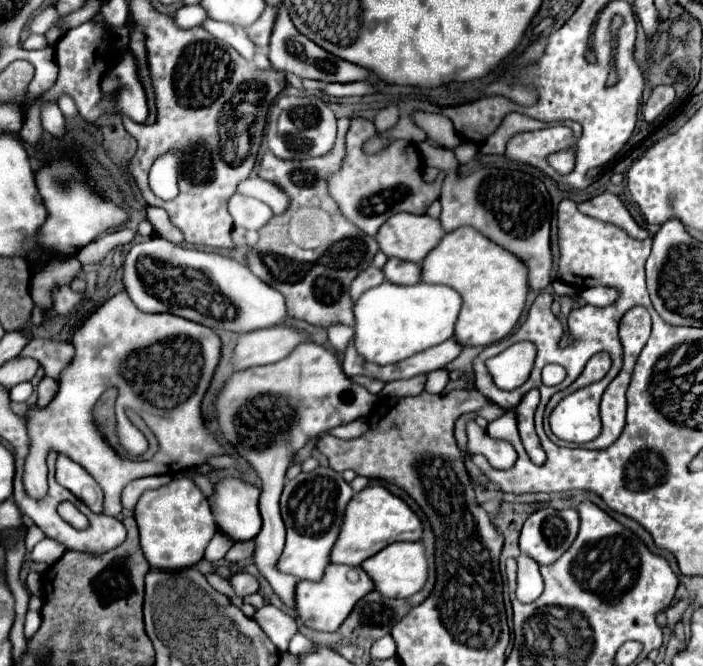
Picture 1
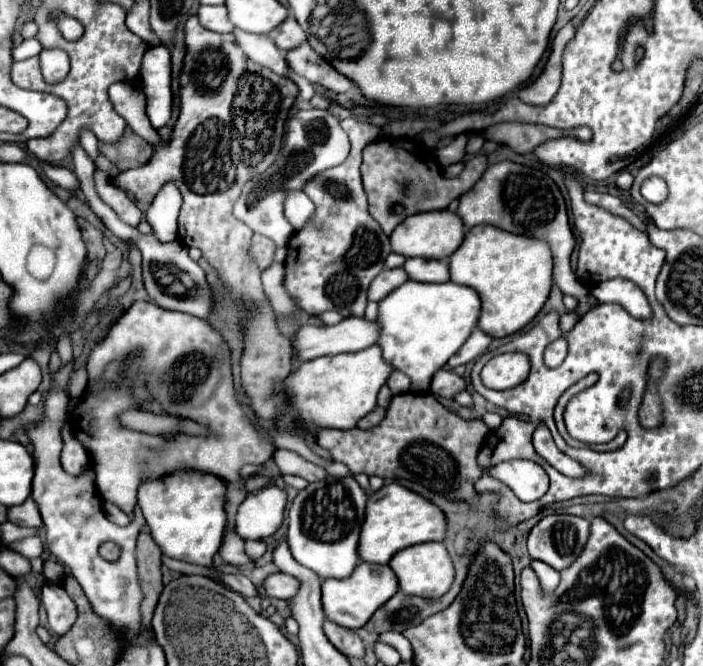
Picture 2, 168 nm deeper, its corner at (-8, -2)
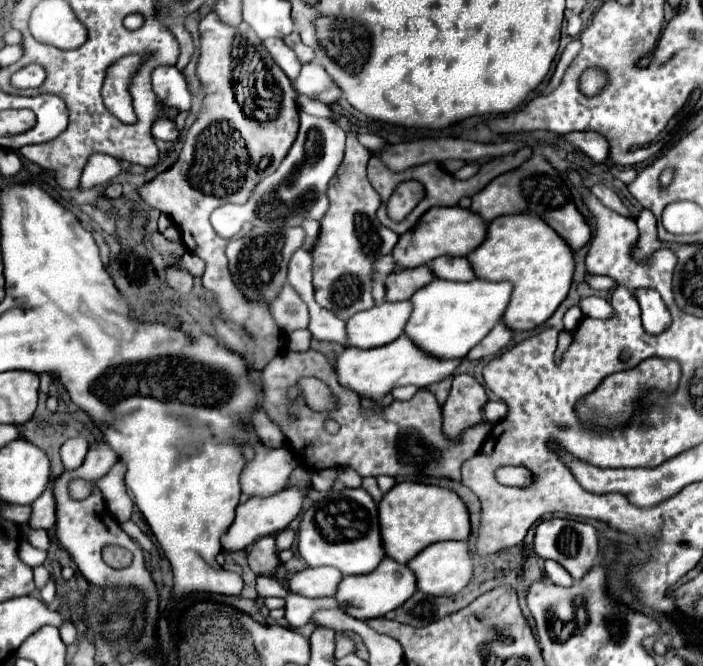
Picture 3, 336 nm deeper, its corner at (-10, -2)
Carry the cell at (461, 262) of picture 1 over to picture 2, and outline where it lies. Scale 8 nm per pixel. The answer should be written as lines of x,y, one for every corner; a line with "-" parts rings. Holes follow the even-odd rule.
474,226
462,246
448,258
450,282
470,286
482,300
478,328
492,338
504,338
524,328
542,308
552,286
552,254
546,242
506,234
494,226

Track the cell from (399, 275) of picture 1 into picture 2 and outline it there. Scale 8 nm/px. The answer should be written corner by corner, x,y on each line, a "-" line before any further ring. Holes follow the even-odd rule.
408,258
402,268
416,282
448,282
448,260

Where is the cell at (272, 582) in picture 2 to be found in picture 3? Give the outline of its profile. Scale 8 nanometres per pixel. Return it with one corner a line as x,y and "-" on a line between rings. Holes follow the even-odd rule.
322,566
322,568
306,568
302,572
296,572
288,580
288,586
294,594
302,594
308,598
324,598
336,594
340,580
342,580
340,570
332,566

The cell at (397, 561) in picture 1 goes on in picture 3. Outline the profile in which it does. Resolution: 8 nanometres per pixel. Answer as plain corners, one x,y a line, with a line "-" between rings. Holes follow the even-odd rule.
448,540
448,542
438,542
438,544
424,548
416,558
412,558
408,562
408,566
412,566
412,570
416,570
420,592
436,594
436,596
454,596
472,580
472,570
474,570
472,558
474,558
474,554
470,552
468,542

